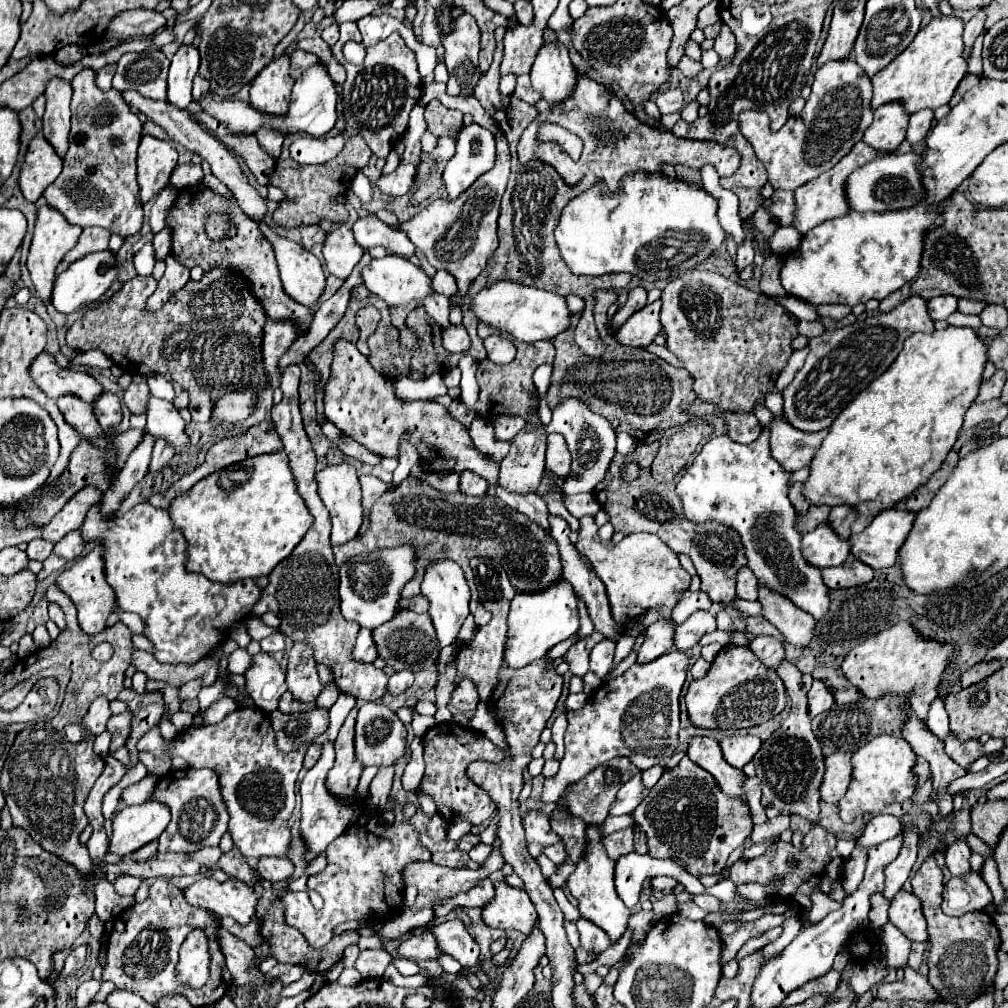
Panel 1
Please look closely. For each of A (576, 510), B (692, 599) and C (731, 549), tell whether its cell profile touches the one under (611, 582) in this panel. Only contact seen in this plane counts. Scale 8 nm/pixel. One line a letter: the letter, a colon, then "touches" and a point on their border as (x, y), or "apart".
A: touches (586, 514)
B: touches (676, 600)
C: touches (656, 536)

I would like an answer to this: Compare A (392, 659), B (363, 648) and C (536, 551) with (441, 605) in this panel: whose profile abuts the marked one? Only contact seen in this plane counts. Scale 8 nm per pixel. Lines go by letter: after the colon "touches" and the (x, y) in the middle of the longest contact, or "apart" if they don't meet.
A: touches (434, 628)
B: apart
C: touches (436, 560)

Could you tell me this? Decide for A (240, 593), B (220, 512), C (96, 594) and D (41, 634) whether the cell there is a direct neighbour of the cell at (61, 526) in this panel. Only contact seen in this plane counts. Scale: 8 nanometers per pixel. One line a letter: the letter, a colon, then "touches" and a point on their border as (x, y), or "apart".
A: touches (87, 512)
B: apart
C: apart
D: apart

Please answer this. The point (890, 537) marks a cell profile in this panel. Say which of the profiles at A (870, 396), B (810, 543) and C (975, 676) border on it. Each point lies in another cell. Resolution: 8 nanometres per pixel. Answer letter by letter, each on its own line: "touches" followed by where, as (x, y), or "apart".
A: touches (873, 517)
B: touches (850, 547)
C: apart

